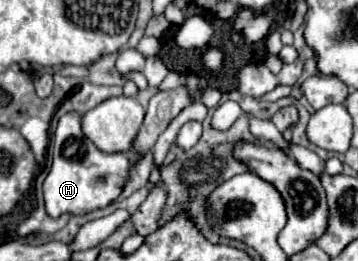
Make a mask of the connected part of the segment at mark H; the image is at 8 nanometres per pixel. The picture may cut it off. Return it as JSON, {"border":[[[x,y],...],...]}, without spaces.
{"border":[[[76,111],[60,117],[54,131],[54,155],[50,173],[44,179],[44,203],[50,217],[70,215],[88,215],[96,209],[108,207],[114,199],[120,197],[124,185],[130,177],[130,161],[124,153],[100,153],[96,145],[82,133],[82,115]]]}

